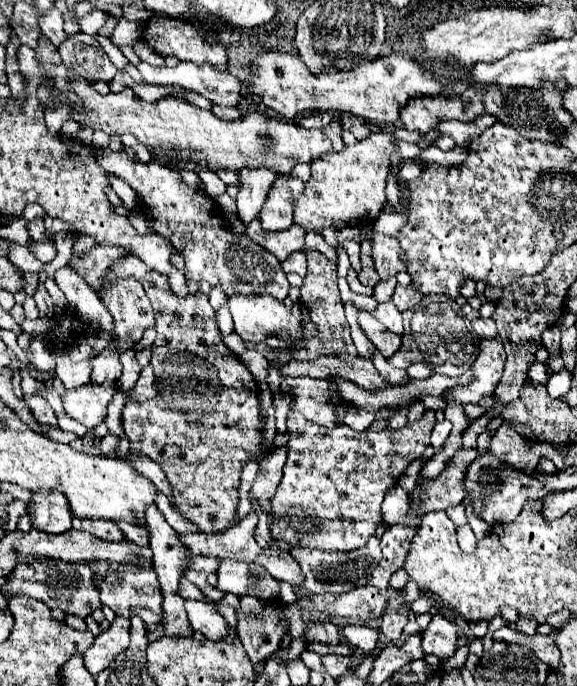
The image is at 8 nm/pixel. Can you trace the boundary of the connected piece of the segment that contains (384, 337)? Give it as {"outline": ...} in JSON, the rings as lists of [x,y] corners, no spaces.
{"outline":[[[361,311],[361,313],[359,313],[359,323],[361,323],[361,327],[365,329],[367,337],[371,339],[371,343],[381,351],[381,355],[383,355],[385,359],[389,359],[391,355],[395,355],[395,353],[399,351],[399,347],[401,347],[401,337],[395,335],[395,333],[391,333],[387,327],[383,327],[371,313]]]}

